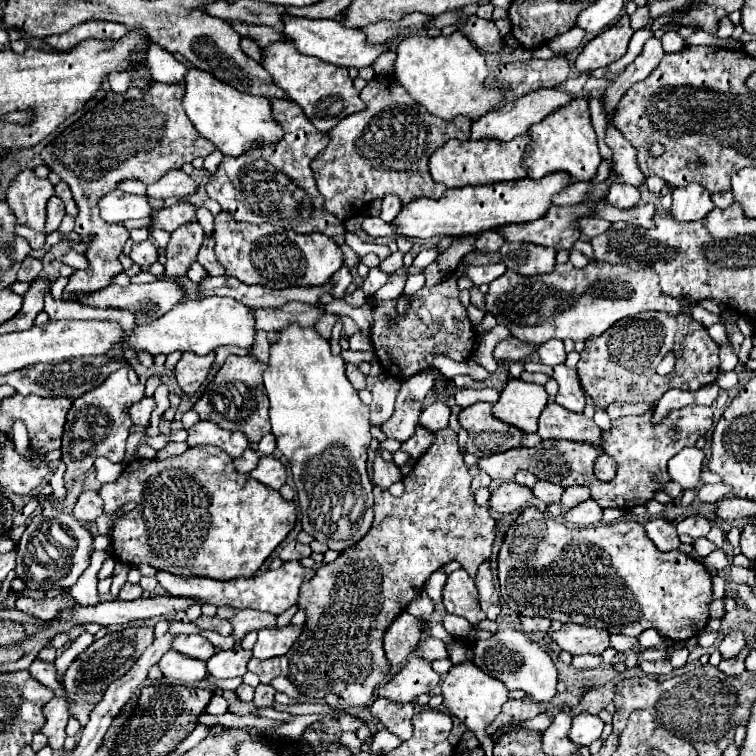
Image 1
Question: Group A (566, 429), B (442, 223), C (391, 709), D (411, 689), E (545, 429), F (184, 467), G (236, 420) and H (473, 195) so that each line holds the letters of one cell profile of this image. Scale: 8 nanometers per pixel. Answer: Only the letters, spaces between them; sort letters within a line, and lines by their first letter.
A E
B H
C
D
F
G

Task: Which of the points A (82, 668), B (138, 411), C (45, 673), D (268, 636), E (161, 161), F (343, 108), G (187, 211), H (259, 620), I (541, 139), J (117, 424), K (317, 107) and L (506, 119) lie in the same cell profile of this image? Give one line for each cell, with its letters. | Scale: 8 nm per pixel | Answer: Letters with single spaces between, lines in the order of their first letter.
A
B
C
D
E
F K
G
H
I
J
L

